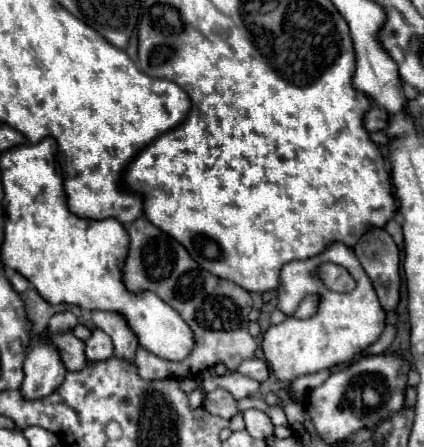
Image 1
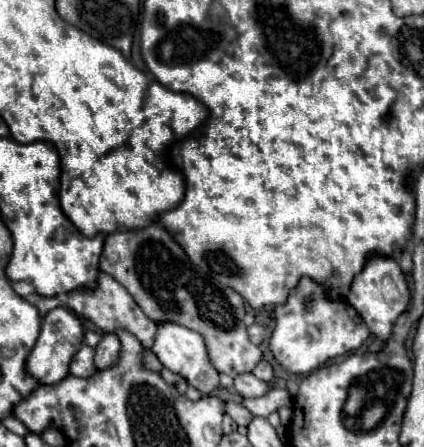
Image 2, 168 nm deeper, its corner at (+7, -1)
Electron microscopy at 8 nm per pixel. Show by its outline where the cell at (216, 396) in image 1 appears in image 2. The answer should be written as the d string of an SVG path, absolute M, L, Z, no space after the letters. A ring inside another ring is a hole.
M227 402L227 404L225 404L225 412L227 412L239 426L247 426L247 424L255 418L247 408L243 408L243 406L237 404L237 402Z

